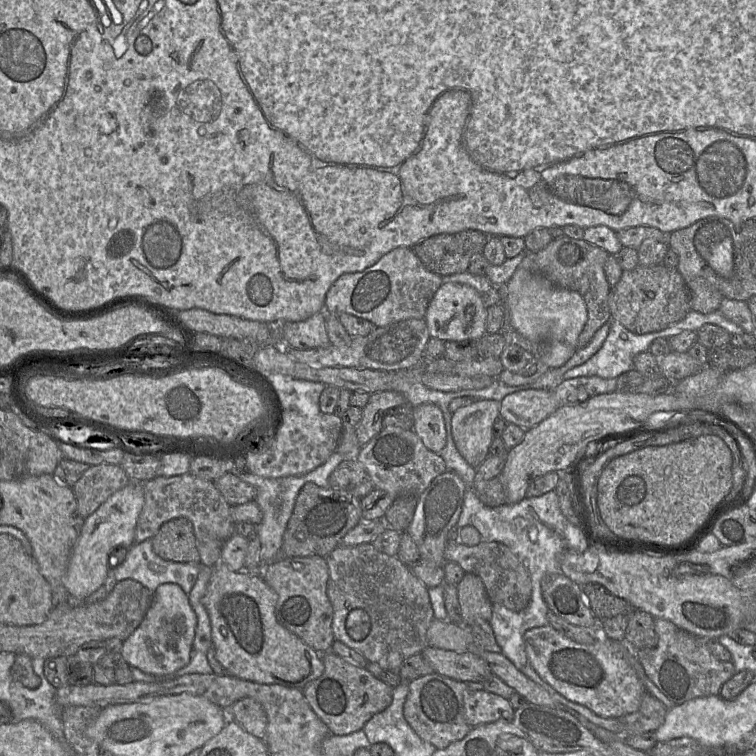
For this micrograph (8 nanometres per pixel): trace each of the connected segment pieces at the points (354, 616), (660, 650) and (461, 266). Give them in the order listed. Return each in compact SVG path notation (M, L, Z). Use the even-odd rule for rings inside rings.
M364 543L356 546L339 546L330 552L325 557L325 560L329 568L327 595L333 608L332 631L335 640L356 650L363 655L368 662L378 664L383 670L398 673L398 669L406 659L412 655L421 654L425 647L428 646L426 634L430 623L434 619L428 588L410 571L409 567L402 563L396 556L389 556L378 551L372 543Z
M654 617L654 628L657 645L635 653L647 677L676 705L697 697L718 695L723 684L736 673L732 661L721 661L710 652L709 640L717 639L693 635L658 617Z
M477 230L433 235L411 249L424 267L440 276L468 271L471 258L483 252L488 236Z

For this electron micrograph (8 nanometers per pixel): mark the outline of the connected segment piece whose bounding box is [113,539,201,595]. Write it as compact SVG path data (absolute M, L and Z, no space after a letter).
M151 539L134 543L125 560L113 568L117 582L133 579L152 592L161 584L175 583L187 595L193 589L200 570L199 562L173 562L160 558L152 549Z

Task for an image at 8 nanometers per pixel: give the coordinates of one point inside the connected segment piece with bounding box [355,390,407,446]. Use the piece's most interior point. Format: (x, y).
(379, 403)

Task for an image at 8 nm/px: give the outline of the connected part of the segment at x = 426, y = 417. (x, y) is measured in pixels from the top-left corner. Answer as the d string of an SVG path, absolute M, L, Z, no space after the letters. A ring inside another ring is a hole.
M432 403L414 407L413 430L427 449L439 454L446 445L446 428L441 409Z

